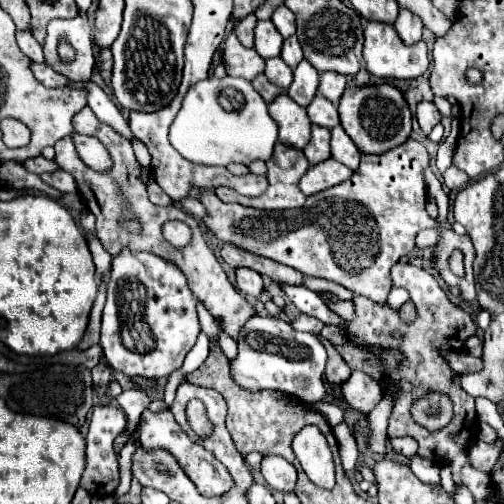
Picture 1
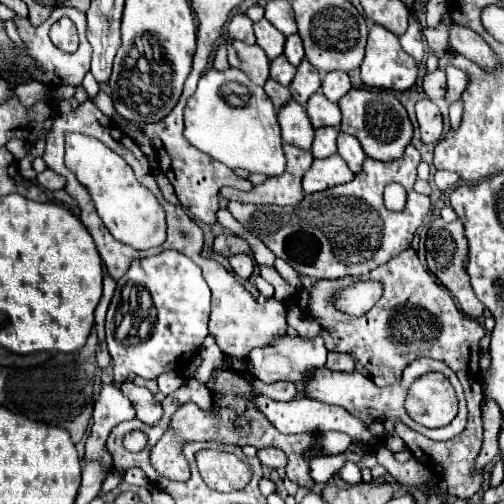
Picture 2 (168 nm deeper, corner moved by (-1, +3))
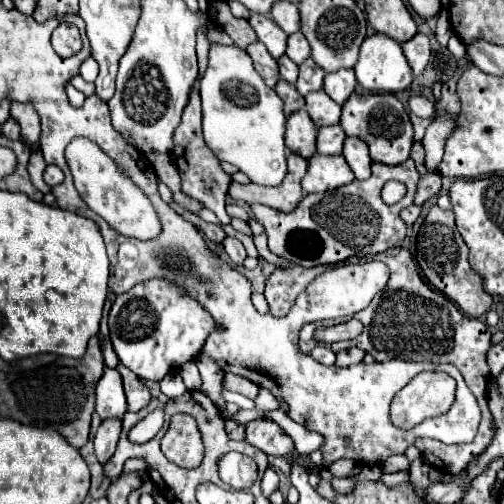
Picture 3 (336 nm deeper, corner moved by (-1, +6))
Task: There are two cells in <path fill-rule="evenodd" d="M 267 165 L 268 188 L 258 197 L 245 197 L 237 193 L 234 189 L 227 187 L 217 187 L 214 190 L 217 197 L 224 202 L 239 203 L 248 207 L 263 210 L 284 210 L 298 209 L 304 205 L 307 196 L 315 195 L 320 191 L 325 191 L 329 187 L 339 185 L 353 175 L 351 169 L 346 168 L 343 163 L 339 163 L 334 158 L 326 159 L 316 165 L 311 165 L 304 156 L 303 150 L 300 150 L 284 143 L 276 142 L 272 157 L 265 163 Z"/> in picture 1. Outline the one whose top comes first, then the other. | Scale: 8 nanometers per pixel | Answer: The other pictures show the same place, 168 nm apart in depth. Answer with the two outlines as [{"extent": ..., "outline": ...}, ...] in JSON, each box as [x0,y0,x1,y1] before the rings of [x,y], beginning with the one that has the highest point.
[{"extent":[214,142,310,210],"outline":[[[276,142],[273,155],[265,164],[268,171],[268,188],[262,195],[254,198],[245,197],[241,193],[234,191],[234,189],[223,186],[217,187],[214,193],[224,202],[239,203],[239,205],[255,207],[255,209],[284,210],[302,207],[304,202],[306,202],[307,196],[300,191],[299,182],[306,171],[308,171],[308,167],[310,167],[310,163],[304,156],[303,150]]]},{"extent":[299,158,353,196],"outline":[[[334,158],[326,159],[308,167],[308,171],[300,179],[299,189],[306,196],[315,195],[329,187],[339,185],[350,179],[352,175],[353,171],[346,168],[343,163],[339,163]]]}]

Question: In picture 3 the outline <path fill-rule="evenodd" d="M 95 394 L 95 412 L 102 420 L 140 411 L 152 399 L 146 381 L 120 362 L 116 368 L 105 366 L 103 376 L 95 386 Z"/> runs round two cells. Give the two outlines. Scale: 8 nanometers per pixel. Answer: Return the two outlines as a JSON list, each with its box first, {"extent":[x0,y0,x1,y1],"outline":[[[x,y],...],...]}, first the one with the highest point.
[{"extent":[117,362,152,412],"outline":[[[118,362],[117,371],[122,376],[127,402],[127,412],[137,412],[151,402],[152,395],[146,386],[146,381],[139,379],[131,369]]]},{"extent":[95,366,127,420],"outline":[[[105,366],[103,376],[95,386],[95,412],[104,420],[111,417],[124,417],[127,402],[122,376],[116,368]]]}]

